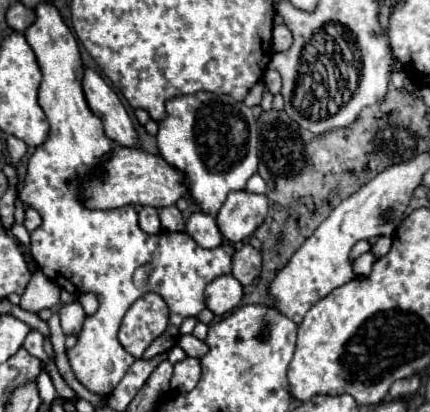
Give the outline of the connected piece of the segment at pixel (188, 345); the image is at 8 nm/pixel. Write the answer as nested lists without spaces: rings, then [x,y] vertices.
[[[181,335],[179,341],[177,341],[177,345],[183,347],[183,351],[185,351],[189,357],[197,357],[197,359],[201,359],[201,357],[207,353],[207,349],[209,349],[203,341],[199,341],[199,339],[193,337],[193,335]]]

